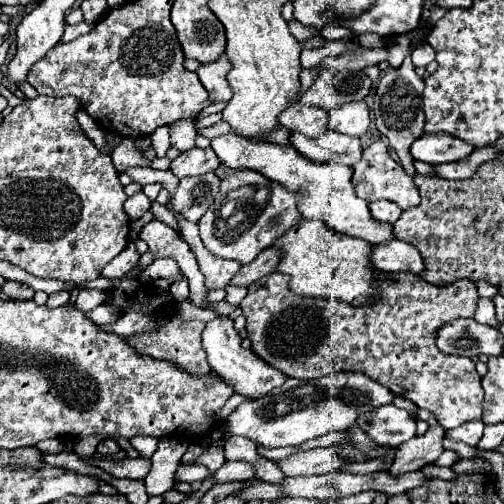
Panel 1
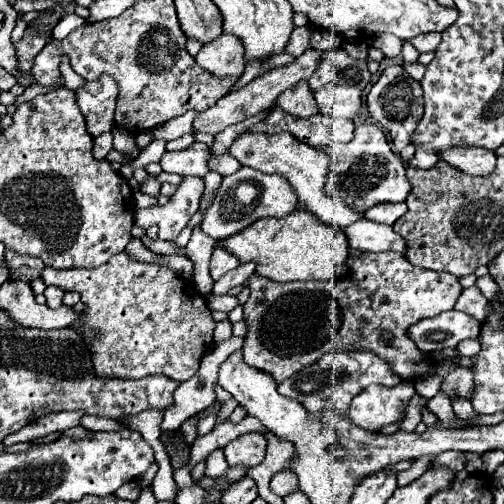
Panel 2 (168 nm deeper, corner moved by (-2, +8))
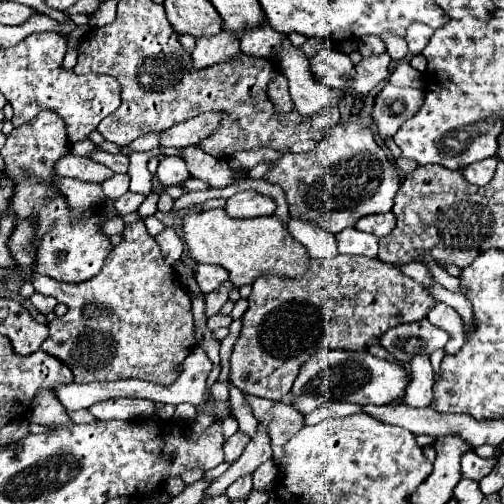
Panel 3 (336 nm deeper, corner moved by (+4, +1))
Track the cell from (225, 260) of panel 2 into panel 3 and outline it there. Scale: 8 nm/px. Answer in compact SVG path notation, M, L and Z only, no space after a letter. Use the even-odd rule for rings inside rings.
M198 265L196 267L196 281L200 285L200 291L206 295L214 291L220 283L228 279L228 271L220 265Z

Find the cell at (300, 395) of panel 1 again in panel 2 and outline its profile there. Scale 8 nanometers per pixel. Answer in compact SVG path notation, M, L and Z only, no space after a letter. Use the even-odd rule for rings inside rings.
M328 352L316 364L302 368L302 372L296 372L294 376L278 384L278 392L288 396L300 396L302 406L312 416L322 410L332 410L338 416L346 416L350 400L370 384L396 386L400 384L400 380L392 372L392 368L388 368L388 362L380 360L372 352ZM306 396L314 396L314 398L306 398Z

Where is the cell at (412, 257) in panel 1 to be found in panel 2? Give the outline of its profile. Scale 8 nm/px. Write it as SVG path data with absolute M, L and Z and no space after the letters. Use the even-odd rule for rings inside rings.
M360 218L356 224L350 224L348 228L342 228L342 232L346 234L350 248L360 252L394 250L404 254L406 250L406 242L402 240L402 236L396 236L392 226L378 224L366 218Z

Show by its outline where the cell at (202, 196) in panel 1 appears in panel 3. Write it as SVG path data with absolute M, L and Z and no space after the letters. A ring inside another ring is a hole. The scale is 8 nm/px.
M164 227L158 235L156 235L156 243L160 245L162 249L162 255L166 259L166 263L174 265L180 257L182 257L182 251L184 251L184 243L182 239L176 235L174 227Z

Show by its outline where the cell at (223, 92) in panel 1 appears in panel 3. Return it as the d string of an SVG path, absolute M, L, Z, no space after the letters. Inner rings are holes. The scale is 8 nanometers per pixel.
M220 31L216 37L202 37L196 39L196 47L192 51L192 61L196 69L206 69L218 63L234 61L242 55L240 43L234 39L234 35Z

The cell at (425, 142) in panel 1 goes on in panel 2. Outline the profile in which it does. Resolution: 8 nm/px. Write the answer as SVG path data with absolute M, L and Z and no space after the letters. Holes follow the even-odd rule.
M448 148L440 158L470 176L488 176L496 168L496 154L486 148Z

